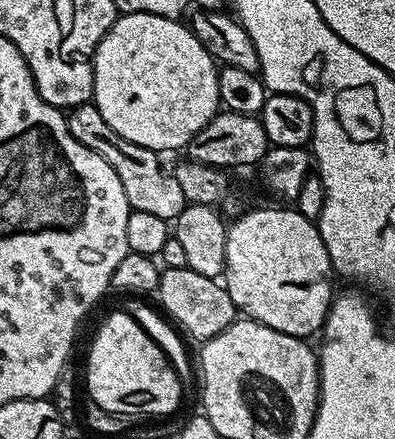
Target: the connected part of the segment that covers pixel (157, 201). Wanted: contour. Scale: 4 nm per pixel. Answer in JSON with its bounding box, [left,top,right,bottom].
[66,101,186,221]

